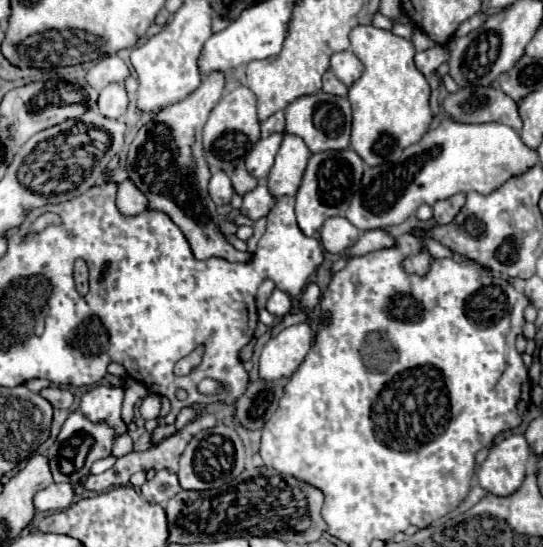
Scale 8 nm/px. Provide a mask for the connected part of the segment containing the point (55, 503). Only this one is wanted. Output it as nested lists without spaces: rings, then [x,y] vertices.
[[[61,482],[61,484],[51,484],[45,490],[39,490],[33,502],[35,502],[35,508],[41,512],[55,512],[71,506],[73,496],[75,496],[73,486],[69,482]]]

